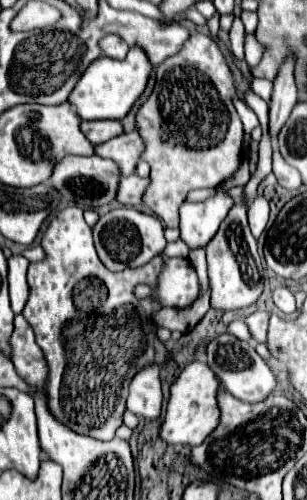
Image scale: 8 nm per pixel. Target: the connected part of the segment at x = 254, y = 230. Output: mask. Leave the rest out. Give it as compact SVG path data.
M257 196L253 200L253 204L249 206L249 228L251 228L251 234L255 238L261 236L261 232L265 230L265 224L267 224L267 218L269 218L269 202L263 198L263 196Z

